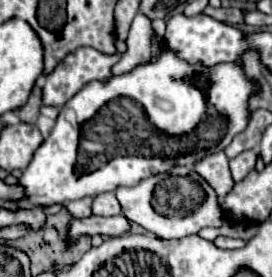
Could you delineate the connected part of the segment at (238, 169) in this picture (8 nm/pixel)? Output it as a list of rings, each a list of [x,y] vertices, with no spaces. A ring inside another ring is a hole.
[[[246,150],[246,152],[238,154],[236,158],[232,158],[230,160],[230,172],[232,172],[234,182],[240,182],[254,168],[254,162],[256,162],[256,152],[254,150]]]

